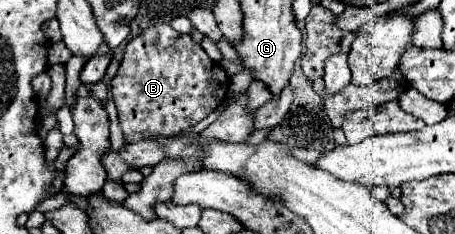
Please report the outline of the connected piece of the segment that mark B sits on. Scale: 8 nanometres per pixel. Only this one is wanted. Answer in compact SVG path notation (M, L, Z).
M169 24L149 26L133 38L111 80L124 144L153 136L173 136L195 126L225 102L227 90L229 76L225 70L189 34L179 34Z

